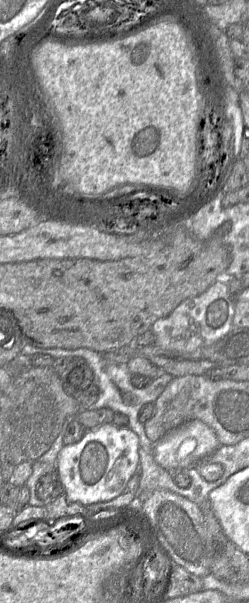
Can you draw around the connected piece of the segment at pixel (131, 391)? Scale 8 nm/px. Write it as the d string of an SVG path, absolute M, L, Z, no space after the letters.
M23 344L20 354L33 356L35 354L50 355L53 358L58 357L81 357L86 360L93 371L93 384L99 389L99 396L96 402L90 407L90 410L97 410L100 408L109 408L114 413L121 413L128 418L128 428L137 434L140 440L140 447L146 452L152 452L154 444L145 434L144 424L138 420L139 410L147 403L154 403L160 394L164 391L168 383L173 379L173 376L161 372L156 378L153 378L150 383L143 388L135 388L130 378L133 375L125 363L112 363L106 360L103 354L87 348L79 348L75 350L59 349L59 348L37 348L27 344Z

